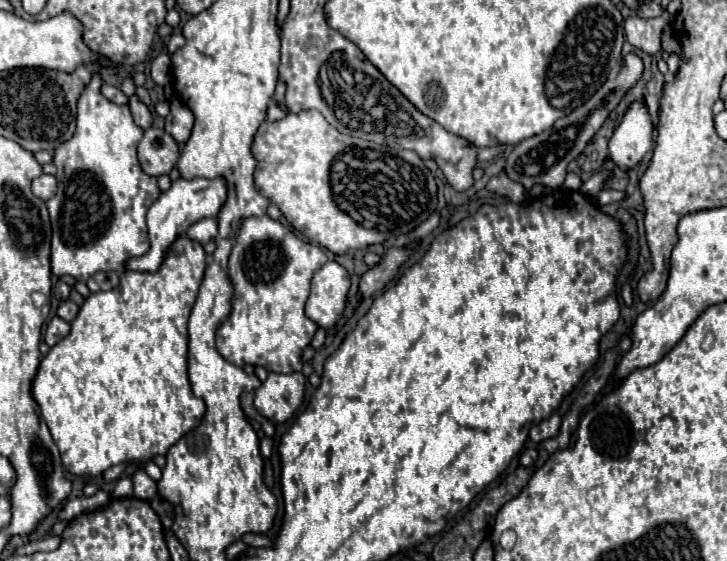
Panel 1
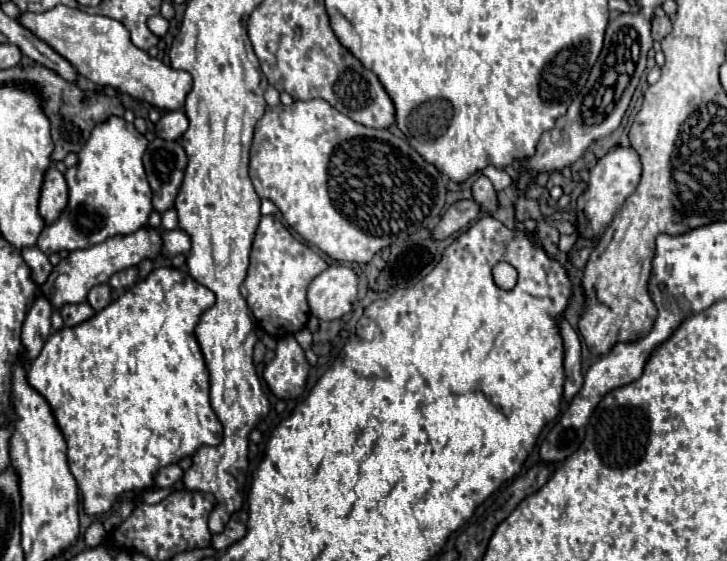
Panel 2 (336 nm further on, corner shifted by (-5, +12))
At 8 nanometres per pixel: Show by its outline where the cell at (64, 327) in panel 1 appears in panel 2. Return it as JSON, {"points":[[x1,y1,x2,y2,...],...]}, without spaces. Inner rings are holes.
{"points":[[83,302,83,304,69,304,69,306,61,308,61,318,63,318,65,326,77,326,77,324,89,320,93,314,95,314,95,310,89,308,87,302]]}

